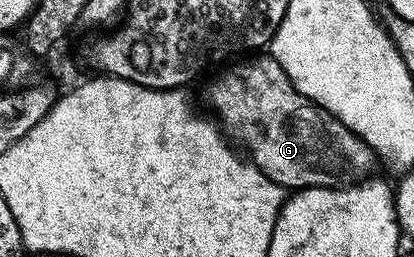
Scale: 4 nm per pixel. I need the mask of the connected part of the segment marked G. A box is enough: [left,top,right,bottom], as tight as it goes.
[209,54,374,189]

